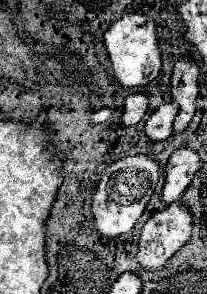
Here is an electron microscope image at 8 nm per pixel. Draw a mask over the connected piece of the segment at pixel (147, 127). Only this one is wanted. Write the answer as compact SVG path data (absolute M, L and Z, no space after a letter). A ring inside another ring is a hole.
M162 104L160 108L156 108L144 124L144 134L148 136L148 140L150 142L166 140L172 134L172 122L176 114L178 114L176 104Z

